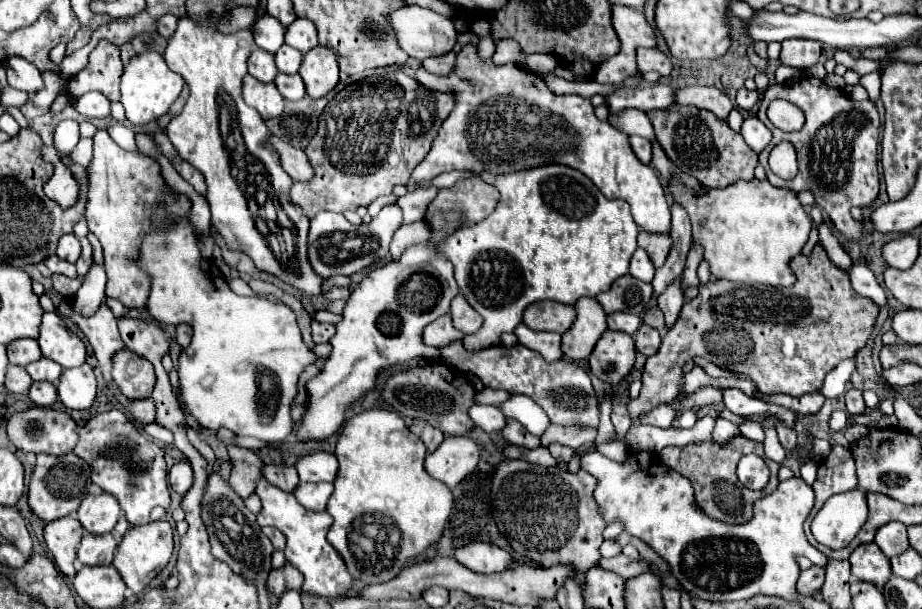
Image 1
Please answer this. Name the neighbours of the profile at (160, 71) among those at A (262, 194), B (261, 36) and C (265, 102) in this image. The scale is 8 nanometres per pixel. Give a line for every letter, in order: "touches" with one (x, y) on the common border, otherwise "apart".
A: touches (173, 70)
B: apart
C: apart

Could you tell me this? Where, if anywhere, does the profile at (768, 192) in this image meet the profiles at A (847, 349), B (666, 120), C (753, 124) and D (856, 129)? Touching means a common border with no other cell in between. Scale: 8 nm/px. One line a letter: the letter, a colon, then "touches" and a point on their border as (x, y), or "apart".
A: touches (762, 283)
B: touches (728, 185)
C: apart
D: touches (779, 187)

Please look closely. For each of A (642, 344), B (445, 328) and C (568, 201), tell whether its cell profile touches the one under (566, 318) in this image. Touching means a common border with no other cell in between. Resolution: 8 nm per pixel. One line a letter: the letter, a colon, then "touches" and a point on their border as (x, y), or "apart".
A: apart
B: apart
C: touches (545, 300)

